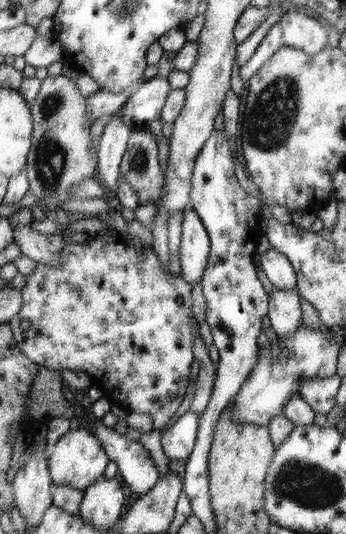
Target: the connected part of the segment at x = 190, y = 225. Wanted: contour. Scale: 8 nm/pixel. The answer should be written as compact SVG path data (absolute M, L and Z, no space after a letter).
M191 208L185 209L183 214L178 252L180 277L185 278L188 285L200 283L209 264L210 239L201 217Z

